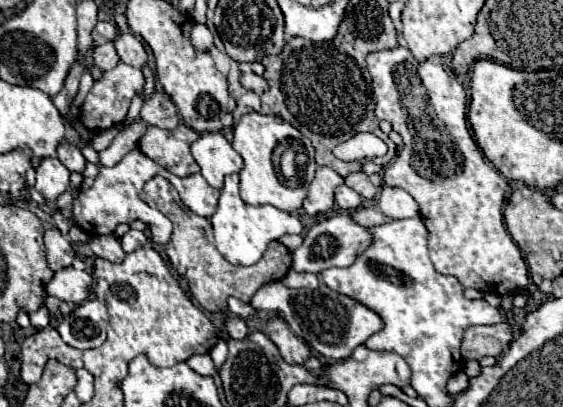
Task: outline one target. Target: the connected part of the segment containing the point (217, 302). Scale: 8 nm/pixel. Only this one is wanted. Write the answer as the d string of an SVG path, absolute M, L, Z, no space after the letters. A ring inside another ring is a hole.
M156 176L156 178L148 180L140 192L140 198L148 206L158 208L164 216L168 216L172 220L174 232L172 232L170 242L166 244L166 254L168 254L172 266L176 268L176 272L188 280L188 288L190 288L190 294L194 296L194 300L208 312L226 312L228 296L236 296L238 300L248 304L262 284L268 284L272 280L282 280L284 274L292 266L292 254L280 242L272 242L268 246L268 250L264 252L264 256L260 258L260 262L256 262L254 266L244 268L244 266L234 266L228 260L224 260L224 256L214 246L210 220L196 216L188 208L176 204L178 202L176 192L166 178Z

